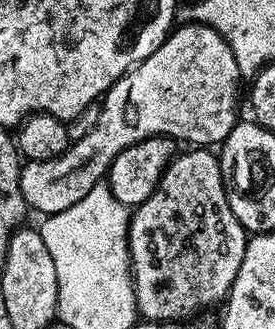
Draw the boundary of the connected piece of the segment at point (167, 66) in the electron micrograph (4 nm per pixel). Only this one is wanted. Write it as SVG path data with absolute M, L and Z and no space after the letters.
M190 21L184 23L184 27L182 27L182 25L176 26L171 34L167 36L165 42L162 43L152 55L145 57L145 61L141 61L137 66L131 68L130 71L126 71L126 73L107 90L107 94L102 96L101 99L103 112L98 112L98 114L95 115L95 126L88 129L80 139L74 140L74 142L68 146L64 155L58 155L52 159L32 159L24 162L22 166L20 166L19 188L25 197L28 208L30 208L32 212L40 211L40 216L46 217L53 213L61 213L61 209L69 209L69 205L81 201L81 197L85 197L85 193L89 193L89 189L93 189L98 183L104 182L107 170L111 168L111 162L117 157L117 153L121 153L141 141L152 139L155 135L165 135L175 141L184 139L187 145L194 145L199 149L207 149L212 145L222 144L223 139L229 137L229 133L236 125L237 116L235 116L235 110L239 107L239 82L241 82L241 76L237 69L237 57L233 57L233 49L229 49L229 45L223 40L221 33L217 33L211 27L206 27L204 23L193 23Z

